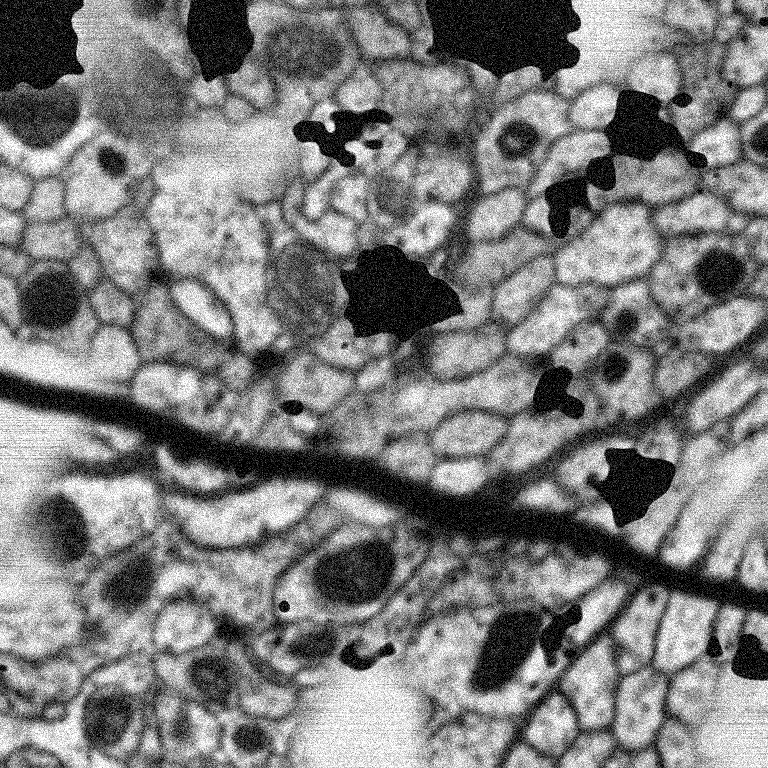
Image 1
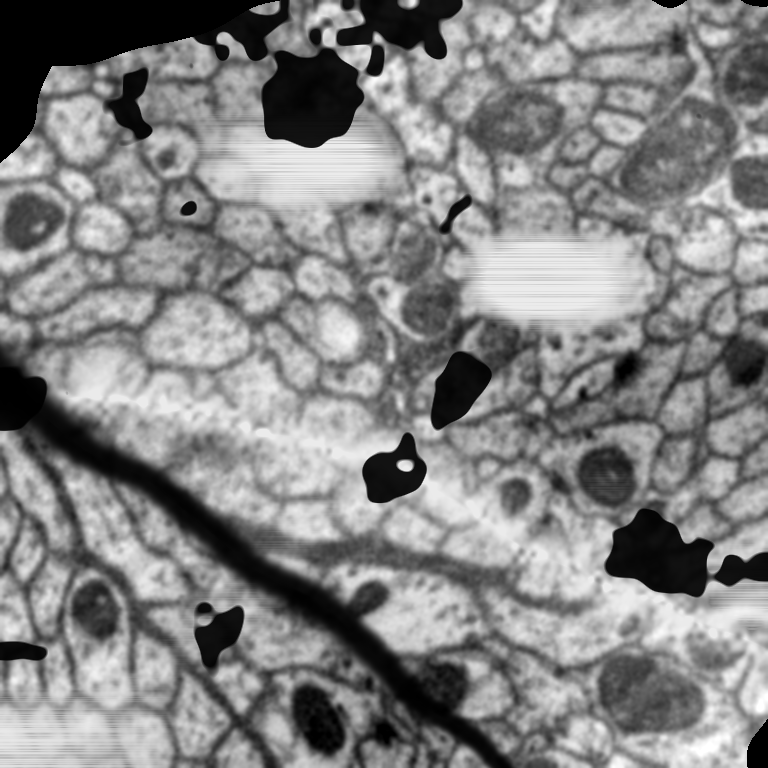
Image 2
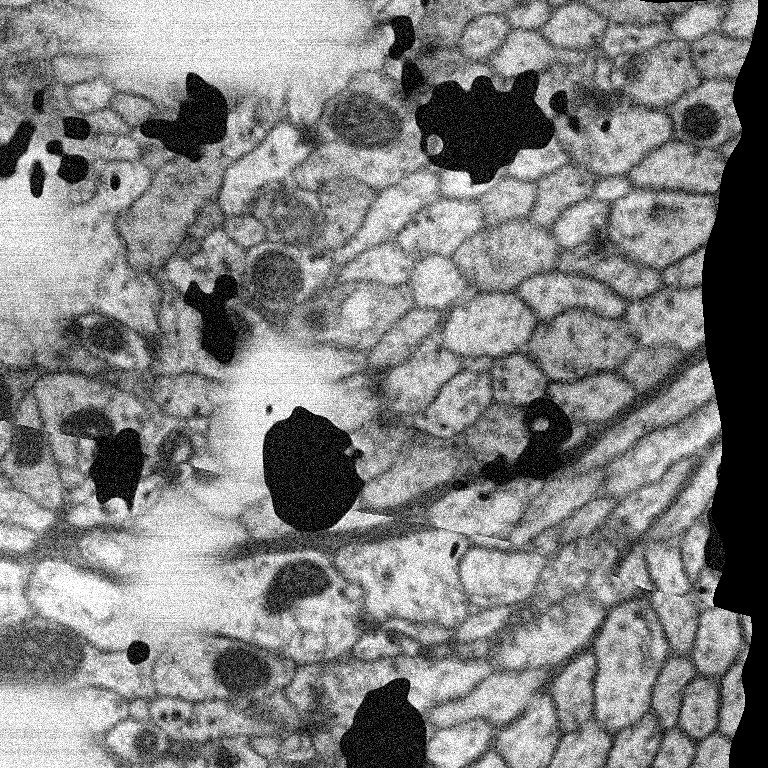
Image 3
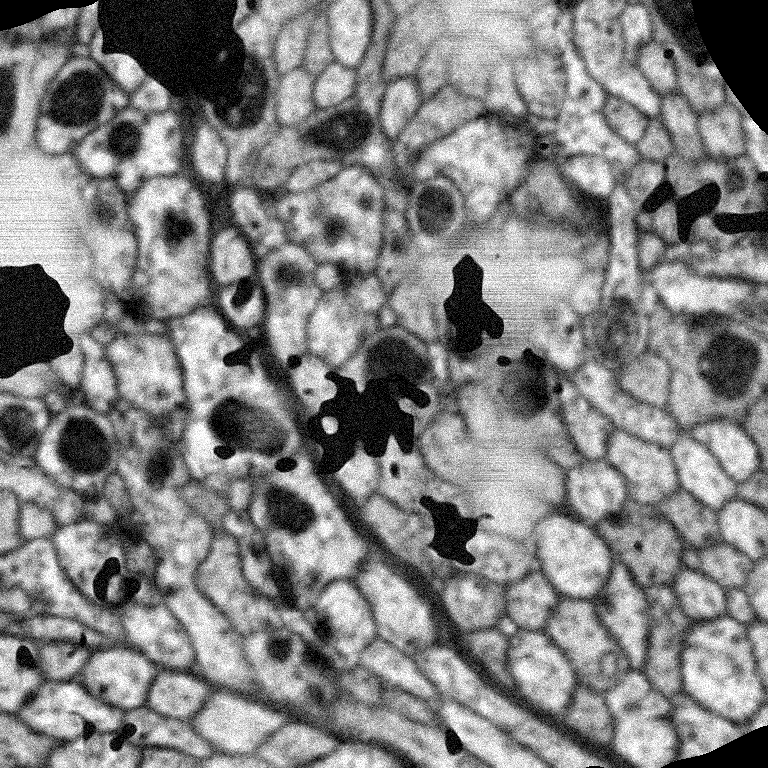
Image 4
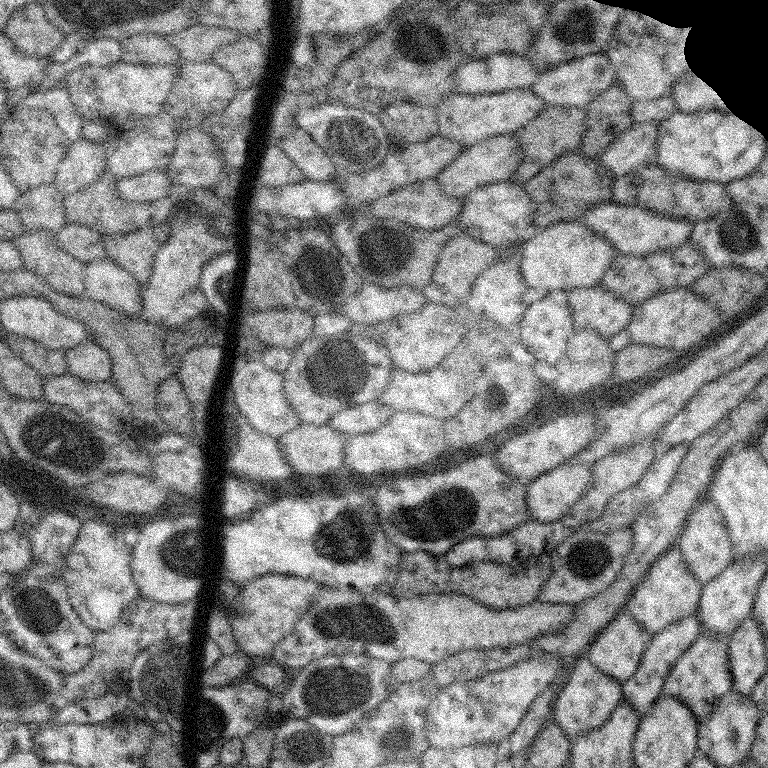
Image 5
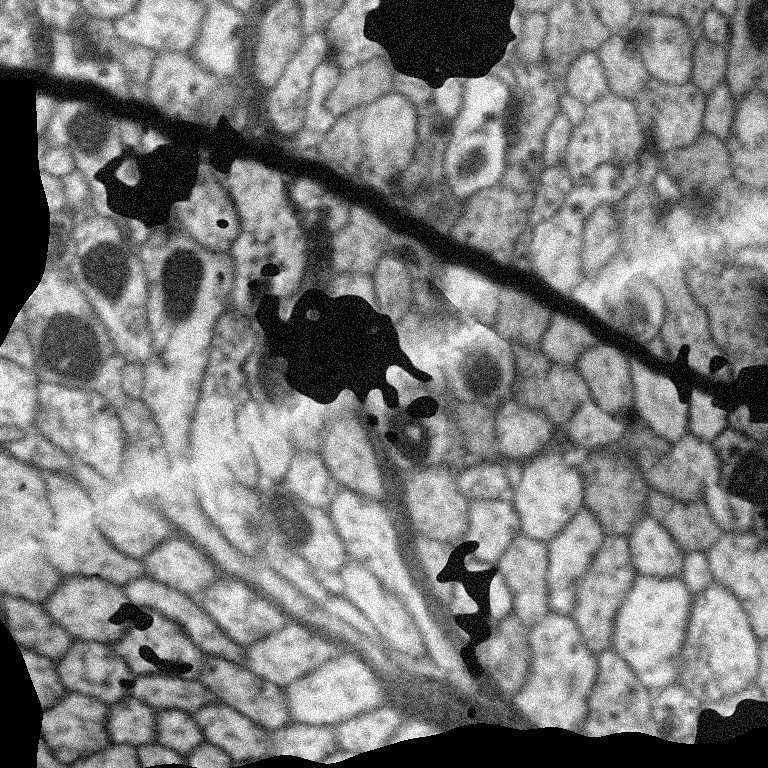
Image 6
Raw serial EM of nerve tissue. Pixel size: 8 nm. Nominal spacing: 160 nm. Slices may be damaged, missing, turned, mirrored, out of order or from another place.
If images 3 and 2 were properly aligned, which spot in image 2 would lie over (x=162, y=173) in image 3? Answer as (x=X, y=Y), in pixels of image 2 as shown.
(x=554, y=207)

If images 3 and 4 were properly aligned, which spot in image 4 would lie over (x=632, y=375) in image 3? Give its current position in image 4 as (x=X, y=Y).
(x=591, y=712)

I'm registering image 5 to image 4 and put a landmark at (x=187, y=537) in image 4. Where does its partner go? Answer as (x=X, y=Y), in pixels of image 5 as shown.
(x=451, y=613)

